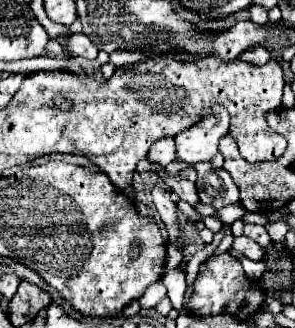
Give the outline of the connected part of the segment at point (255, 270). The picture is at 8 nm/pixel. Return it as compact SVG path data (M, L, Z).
M232 249L229 251L229 253L234 257L236 256L241 261L244 272L251 279L258 279L265 271L269 270L267 265L262 261L250 260L245 256L235 253L235 251Z

